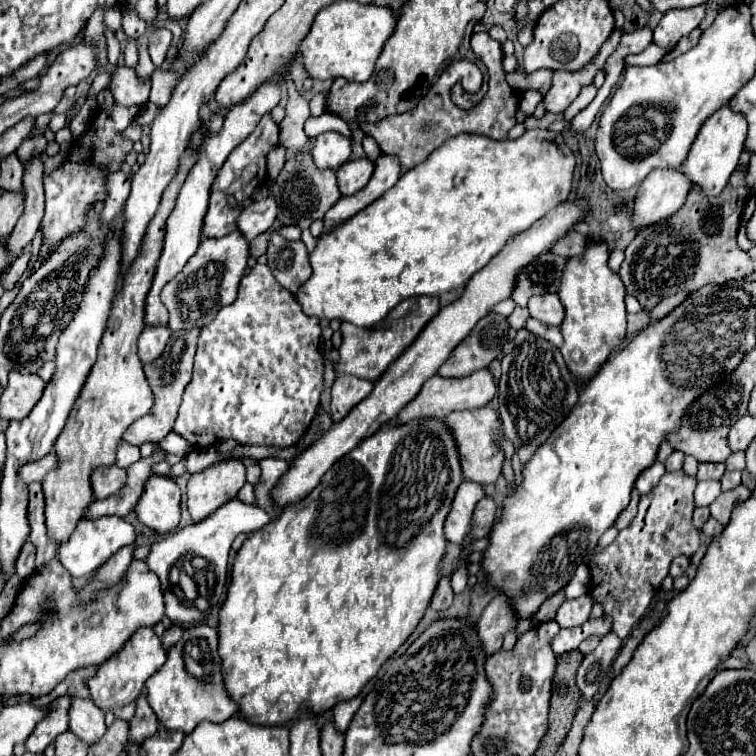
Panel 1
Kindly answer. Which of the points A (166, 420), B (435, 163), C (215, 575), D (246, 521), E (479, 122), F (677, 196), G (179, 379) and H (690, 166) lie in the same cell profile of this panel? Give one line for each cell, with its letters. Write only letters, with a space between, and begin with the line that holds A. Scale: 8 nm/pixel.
A G
B
C D
E
F
H

